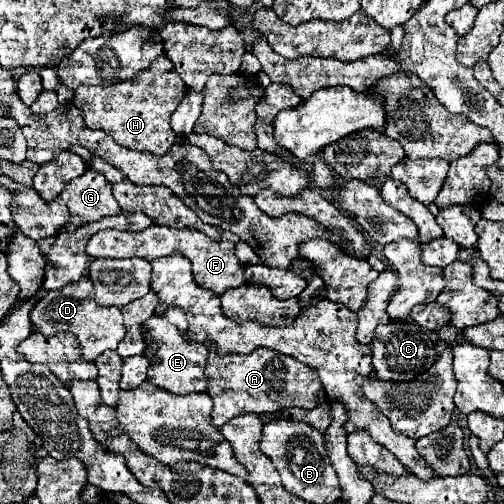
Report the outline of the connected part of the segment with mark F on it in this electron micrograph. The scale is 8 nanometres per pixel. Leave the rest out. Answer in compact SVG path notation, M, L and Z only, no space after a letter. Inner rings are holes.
M150 226L142 232L120 232L120 230L102 230L96 232L88 244L86 252L92 258L146 258L154 260L169 256L174 252L184 252L194 270L194 282L200 288L206 288L218 296L222 296L230 288L238 288L244 284L244 264L234 254L234 242L214 242L200 230L190 228L173 229L168 226Z

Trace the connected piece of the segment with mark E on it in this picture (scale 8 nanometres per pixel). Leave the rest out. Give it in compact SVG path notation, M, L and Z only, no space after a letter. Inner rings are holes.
M152 316L152 318L144 320L140 324L140 330L142 330L144 336L148 336L150 342L154 342L158 346L156 352L150 352L148 346L146 346L148 360L156 358L156 362L150 362L148 376L146 376L148 382L152 382L154 386L164 388L164 390L168 390L168 392L179 396L207 391L208 378L204 376L204 366L206 366L208 350L206 350L204 344L182 340L182 336L176 330L176 326L172 322L168 322L168 320L160 318L160 316ZM182 384L186 384L186 386L182 386Z

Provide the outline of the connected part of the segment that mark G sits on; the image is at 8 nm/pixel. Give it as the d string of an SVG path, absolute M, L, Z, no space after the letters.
M86 170L80 178L74 178L60 196L70 210L70 224L66 230L122 212L120 204L112 196L112 184L104 174L94 170Z

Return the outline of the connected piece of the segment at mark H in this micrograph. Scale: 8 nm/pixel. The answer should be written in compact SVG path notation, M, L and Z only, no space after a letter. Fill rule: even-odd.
M162 54L160 58L156 58L152 62L152 66L148 66L148 70L142 70L140 74L136 74L130 80L116 82L112 86L78 86L74 90L72 106L82 110L82 118L84 118L84 126L86 128L106 130L124 148L148 150L148 152L152 152L156 156L162 156L162 154L166 154L170 150L170 146L176 140L176 134L170 128L170 116L178 108L178 104L182 102L184 94L186 94L186 86L182 82L182 78L174 70L174 64Z

